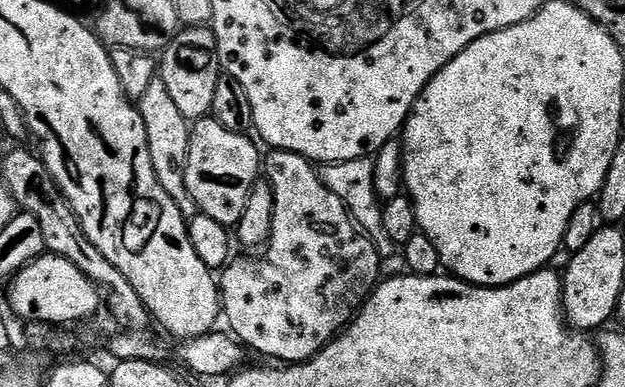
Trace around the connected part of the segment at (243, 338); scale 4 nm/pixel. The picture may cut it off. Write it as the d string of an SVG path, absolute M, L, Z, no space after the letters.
M270 149L263 158L263 174L275 196L275 216L271 220L271 236L264 247L262 258L257 256L245 256L249 258L234 257L229 265L219 274L219 289L221 292L221 309L224 321L229 321L228 329L234 338L242 346L253 350L257 354L266 354L266 359L276 360L281 364L292 364L295 362L305 362L308 358L313 358L328 343L333 341L350 322L353 321L358 310L365 305L366 298L373 292L373 287L377 285L383 274L383 259L380 252L375 248L375 244L369 239L369 235L362 232L353 217L347 212L343 200L323 184L318 167L310 162L308 158L299 156L295 152L286 150Z

